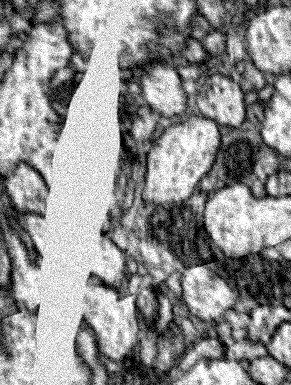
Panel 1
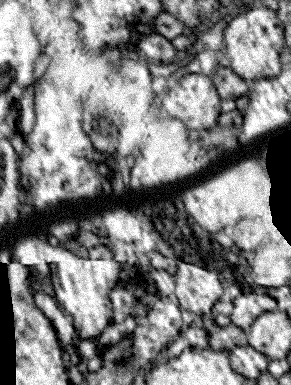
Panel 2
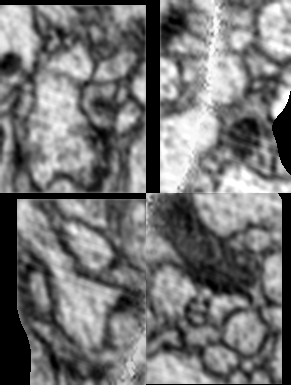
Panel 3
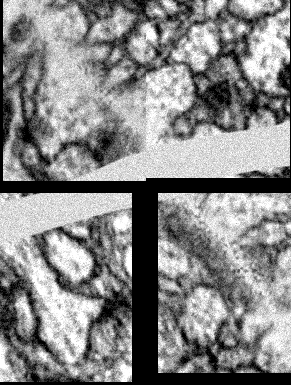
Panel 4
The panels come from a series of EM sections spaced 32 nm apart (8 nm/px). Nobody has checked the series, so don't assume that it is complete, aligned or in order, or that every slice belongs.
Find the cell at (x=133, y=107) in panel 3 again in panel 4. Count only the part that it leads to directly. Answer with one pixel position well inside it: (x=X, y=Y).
(x=120, y=75)

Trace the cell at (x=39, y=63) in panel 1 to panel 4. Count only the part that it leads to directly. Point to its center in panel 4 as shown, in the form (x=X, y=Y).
(x=69, y=112)

